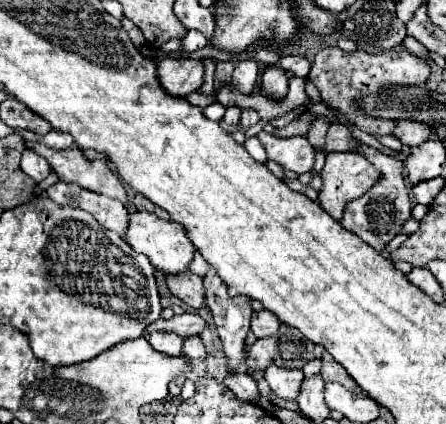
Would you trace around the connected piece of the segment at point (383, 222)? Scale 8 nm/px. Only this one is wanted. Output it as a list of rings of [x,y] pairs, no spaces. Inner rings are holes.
[[[356,141],[356,147],[352,149],[354,153],[366,157],[378,171],[380,171],[380,179],[378,183],[374,183],[362,197],[350,201],[344,209],[344,217],[342,217],[342,227],[356,233],[364,243],[368,243],[370,247],[374,247],[376,251],[382,251],[384,245],[400,233],[400,227],[406,219],[410,219],[410,211],[412,211],[412,201],[410,201],[410,195],[408,195],[408,189],[406,189],[406,183],[404,183],[404,177],[402,177],[402,161],[398,159],[392,159],[384,153],[380,153],[378,149],[372,149],[370,145]]]

